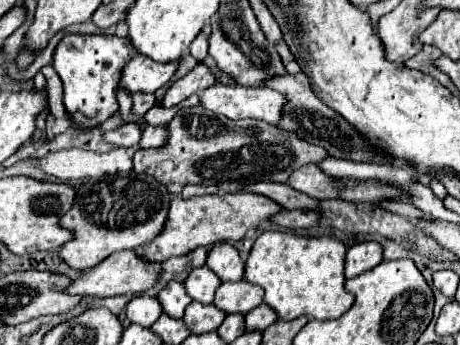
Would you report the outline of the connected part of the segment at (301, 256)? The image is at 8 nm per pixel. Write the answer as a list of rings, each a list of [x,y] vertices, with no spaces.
[[[264,231],[248,259],[246,259],[246,281],[264,289],[264,303],[270,305],[280,319],[292,321],[300,315],[308,319],[338,319],[342,317],[354,303],[354,297],[344,289],[344,255],[346,247],[342,241],[330,237],[300,237],[296,233],[280,233],[280,231]]]

